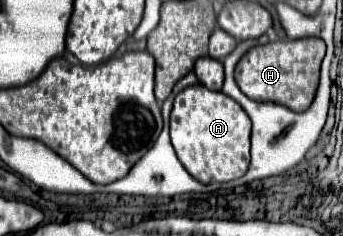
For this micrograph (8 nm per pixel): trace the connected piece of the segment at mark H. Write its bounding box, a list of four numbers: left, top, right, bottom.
[236,38,326,112]

